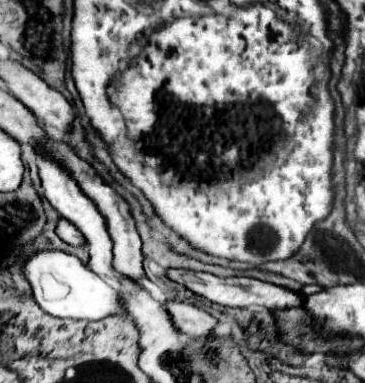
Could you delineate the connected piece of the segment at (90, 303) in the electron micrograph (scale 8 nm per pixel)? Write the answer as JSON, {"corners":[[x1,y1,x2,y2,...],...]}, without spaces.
{"corners":[[34,251,26,257,22,265,22,273,28,279,34,299,42,311,54,317,68,319,88,319,98,321,114,313,122,313,120,295,114,287,110,287,102,277,88,271,82,261,64,251]]}

